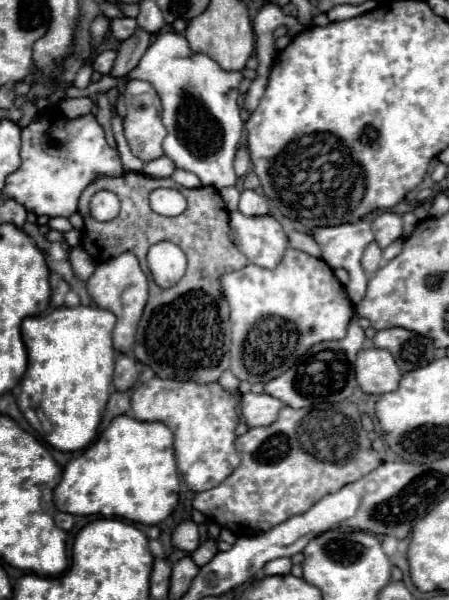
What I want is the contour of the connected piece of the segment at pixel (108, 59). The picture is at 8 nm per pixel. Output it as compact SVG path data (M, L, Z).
M103 50L103 52L99 52L97 58L95 58L95 62L93 62L95 72L99 72L99 74L109 74L109 72L113 70L115 58L117 58L117 52L115 52L115 50Z

